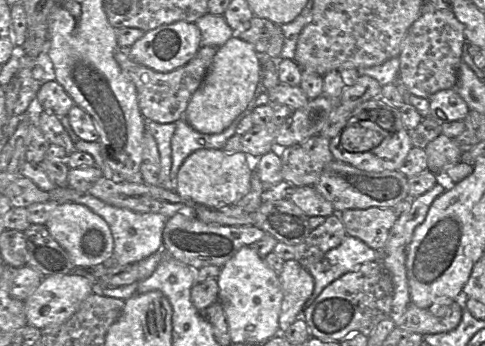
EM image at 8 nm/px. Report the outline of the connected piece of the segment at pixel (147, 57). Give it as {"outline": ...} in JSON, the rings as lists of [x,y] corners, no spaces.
{"outline":[[[178,21],[162,25],[137,40],[130,48],[131,58],[153,71],[168,73],[186,65],[198,52],[201,44],[201,32],[195,23]]]}

